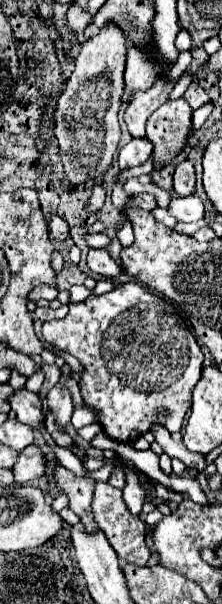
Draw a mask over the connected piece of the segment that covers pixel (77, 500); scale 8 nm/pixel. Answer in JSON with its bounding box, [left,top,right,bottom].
[56,465,98,531]

